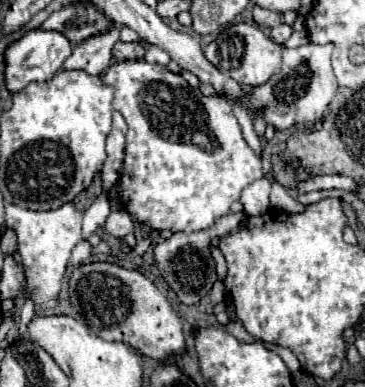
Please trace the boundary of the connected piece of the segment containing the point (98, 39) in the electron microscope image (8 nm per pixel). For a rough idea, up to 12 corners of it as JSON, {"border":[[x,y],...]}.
{"border":[[120,30],[76,44],[64,70],[100,76],[112,62]]}

